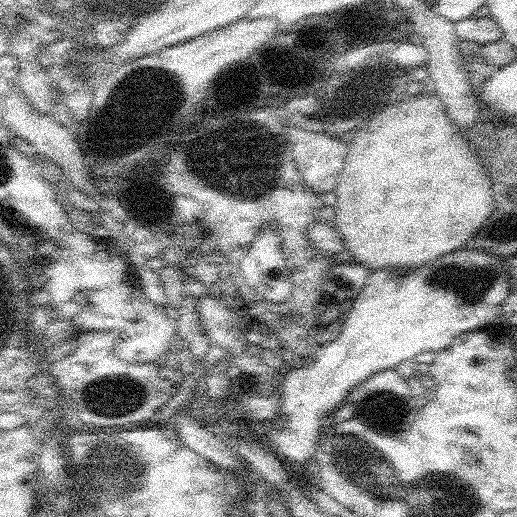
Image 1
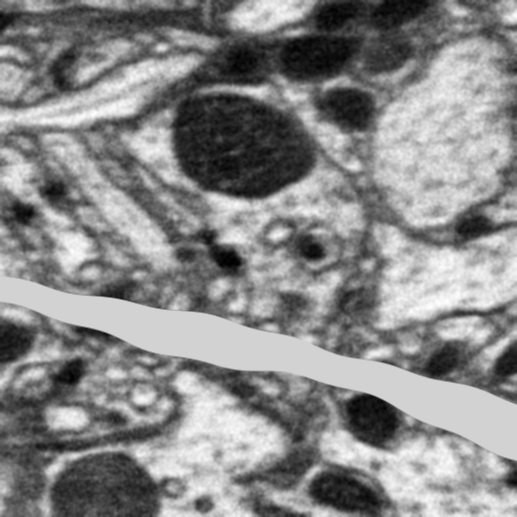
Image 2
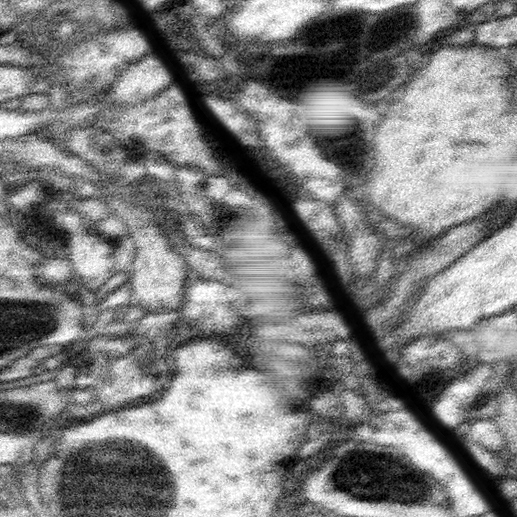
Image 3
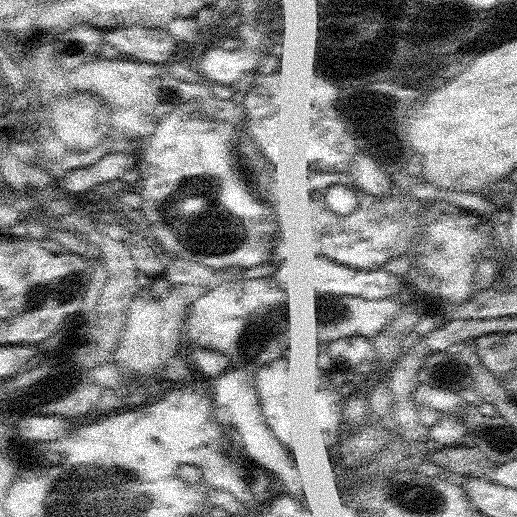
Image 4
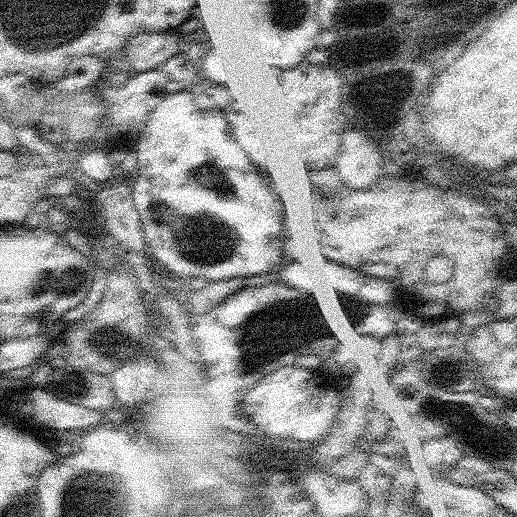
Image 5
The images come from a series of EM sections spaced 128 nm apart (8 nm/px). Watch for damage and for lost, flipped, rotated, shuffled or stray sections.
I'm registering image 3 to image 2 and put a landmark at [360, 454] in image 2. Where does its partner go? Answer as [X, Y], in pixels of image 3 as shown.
[385, 430]

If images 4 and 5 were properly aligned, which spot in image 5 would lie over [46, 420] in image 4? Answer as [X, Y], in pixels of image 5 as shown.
[53, 412]

